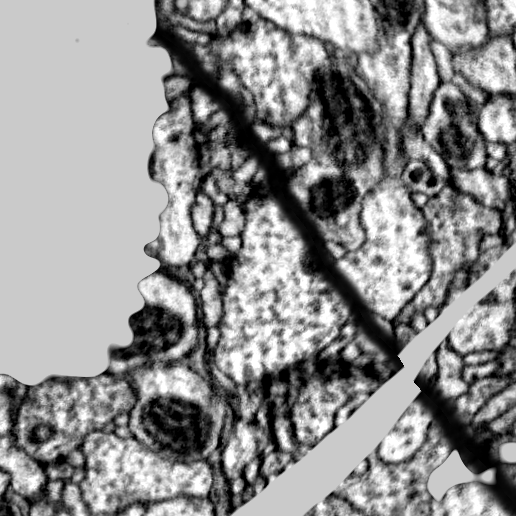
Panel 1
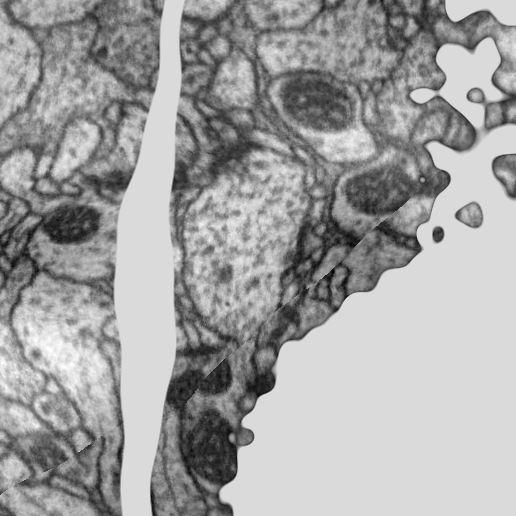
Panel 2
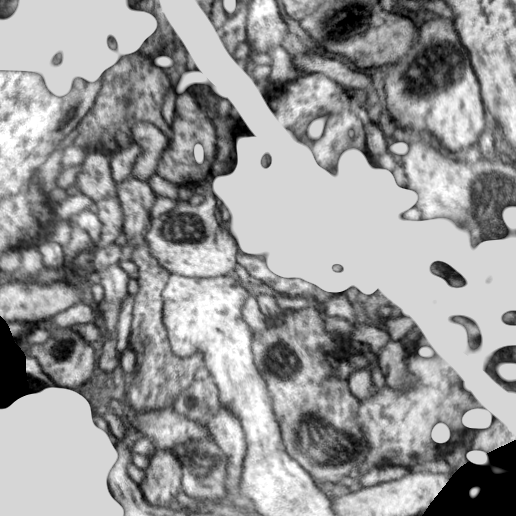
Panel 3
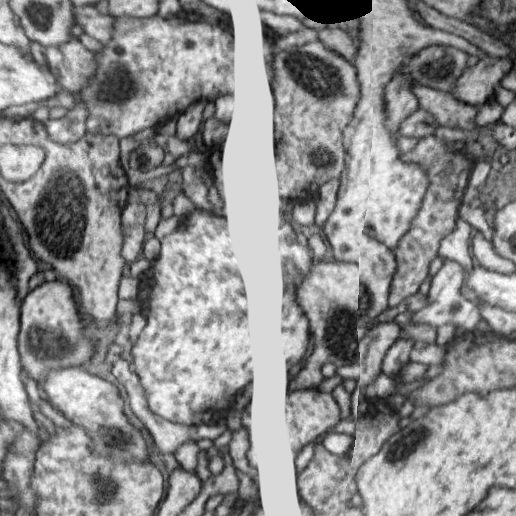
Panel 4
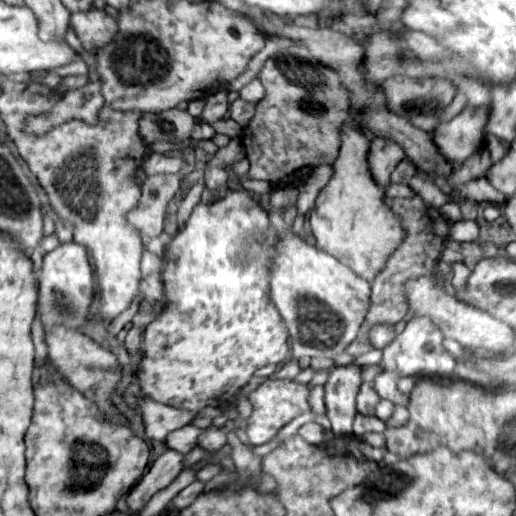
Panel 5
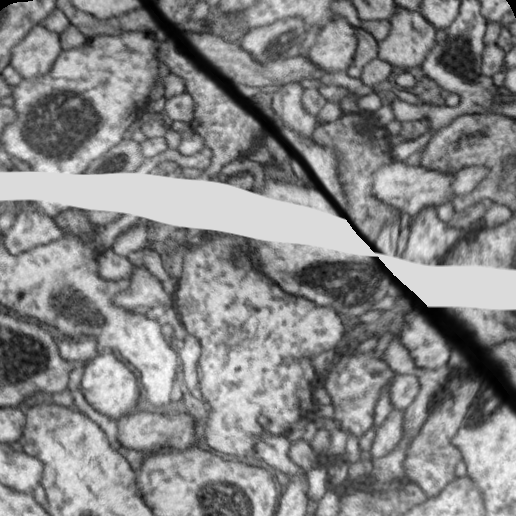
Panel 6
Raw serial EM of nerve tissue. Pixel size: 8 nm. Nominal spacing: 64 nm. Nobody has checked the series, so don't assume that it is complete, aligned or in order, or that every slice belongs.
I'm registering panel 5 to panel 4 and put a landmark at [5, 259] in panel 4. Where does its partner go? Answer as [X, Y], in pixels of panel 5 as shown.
[22, 215]

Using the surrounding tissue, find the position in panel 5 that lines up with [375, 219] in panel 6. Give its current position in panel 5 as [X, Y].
[384, 301]

